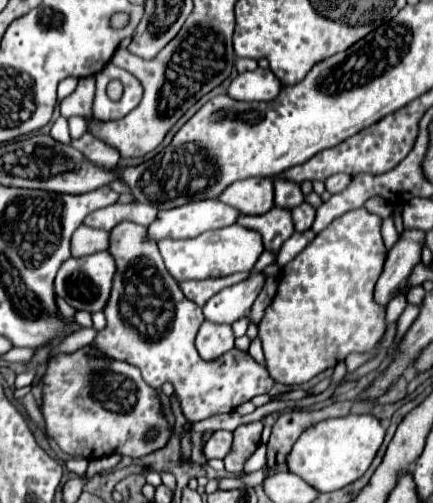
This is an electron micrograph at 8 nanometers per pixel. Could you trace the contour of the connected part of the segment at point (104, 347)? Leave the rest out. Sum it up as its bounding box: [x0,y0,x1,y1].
[91,222,273,423]

